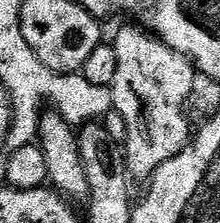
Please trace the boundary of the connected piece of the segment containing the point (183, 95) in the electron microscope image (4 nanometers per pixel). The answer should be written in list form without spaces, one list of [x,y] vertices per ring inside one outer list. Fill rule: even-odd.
[[[146,28],[123,29],[113,38],[117,51],[117,75],[111,84],[114,112],[125,119],[125,156],[132,178],[150,179],[161,163],[173,159],[191,137],[187,104],[195,93],[197,70],[190,61],[173,51]]]

